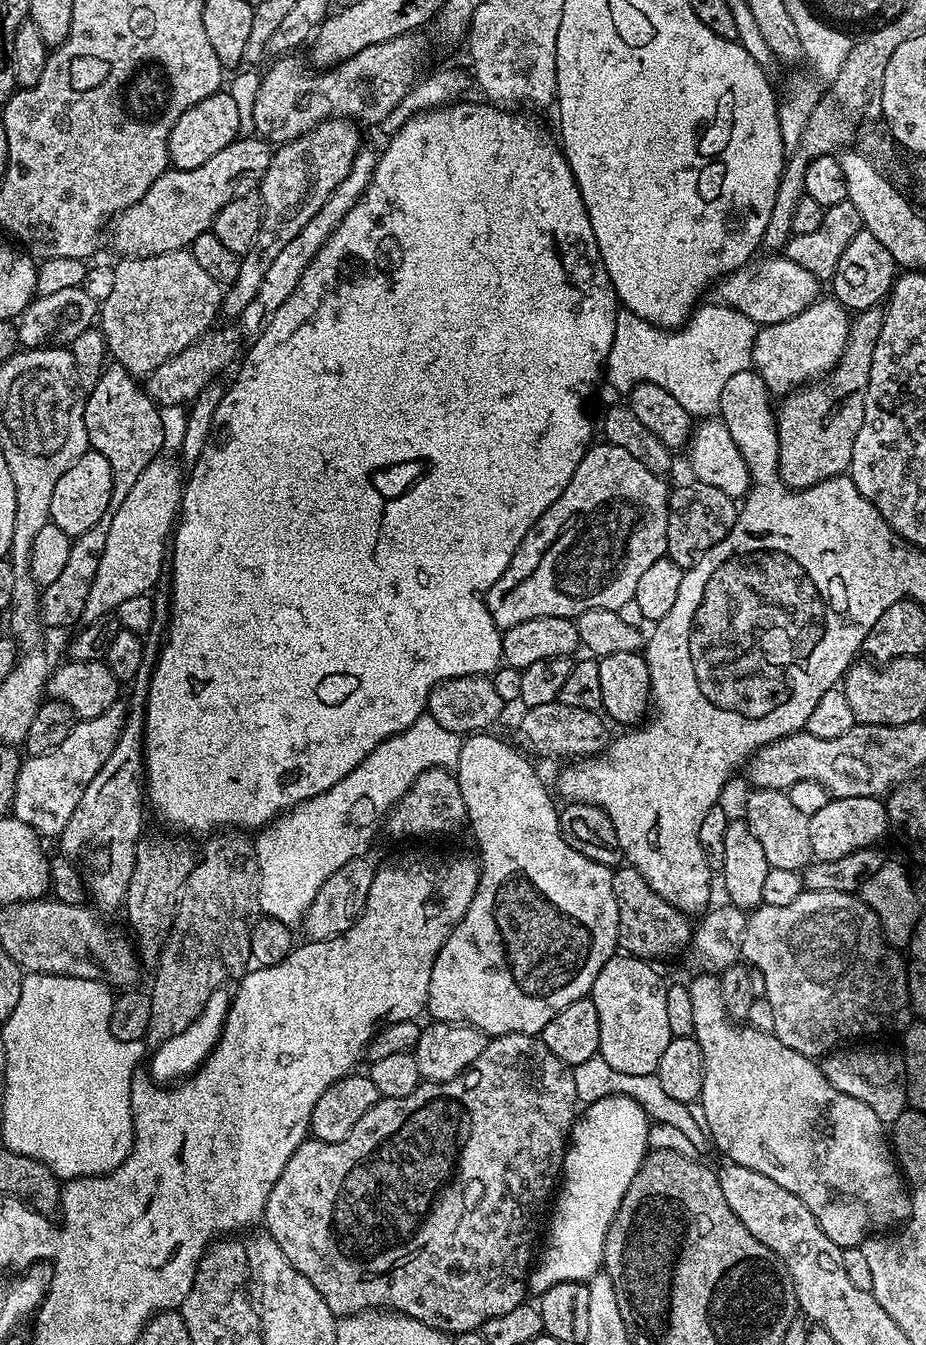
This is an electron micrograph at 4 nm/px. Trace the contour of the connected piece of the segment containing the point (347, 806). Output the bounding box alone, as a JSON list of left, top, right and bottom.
[254,714,464,926]

